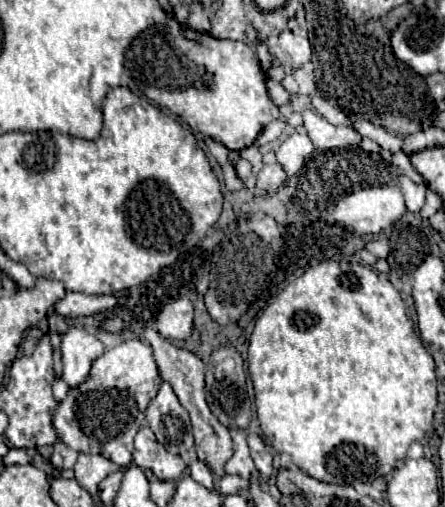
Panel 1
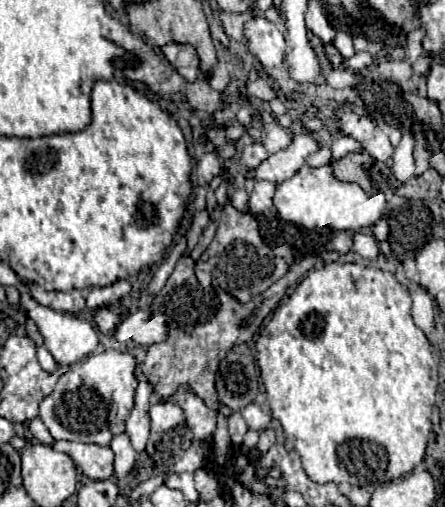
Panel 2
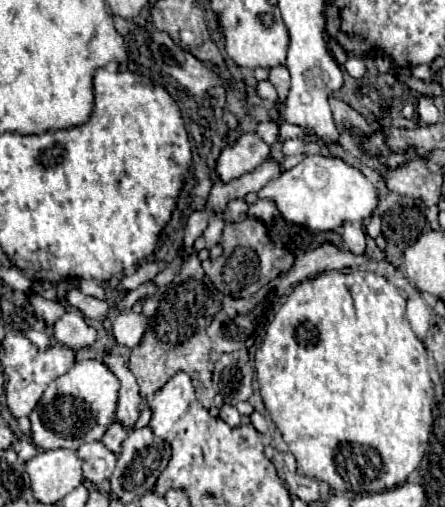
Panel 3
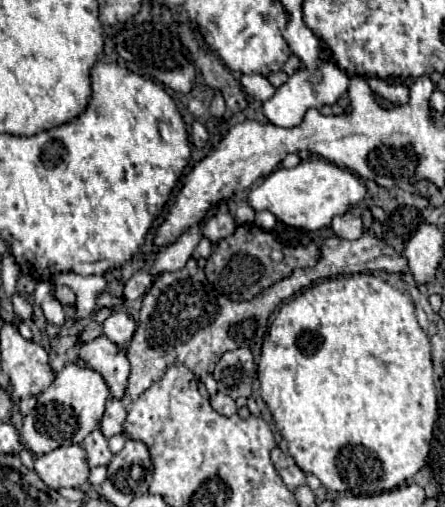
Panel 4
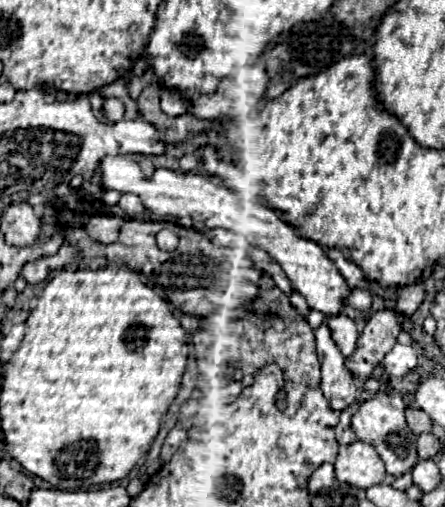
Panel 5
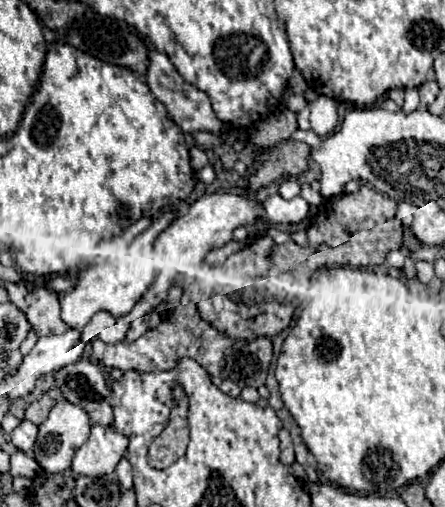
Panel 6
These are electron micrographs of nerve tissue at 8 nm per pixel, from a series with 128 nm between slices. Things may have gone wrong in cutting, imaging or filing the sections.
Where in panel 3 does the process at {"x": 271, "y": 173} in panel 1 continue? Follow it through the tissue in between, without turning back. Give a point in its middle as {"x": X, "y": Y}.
{"x": 236, "y": 213}

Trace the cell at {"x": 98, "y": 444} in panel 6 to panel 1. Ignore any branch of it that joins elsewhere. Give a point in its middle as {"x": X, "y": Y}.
{"x": 21, "y": 498}

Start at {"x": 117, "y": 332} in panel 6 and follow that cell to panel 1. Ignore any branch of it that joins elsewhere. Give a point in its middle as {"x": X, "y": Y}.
{"x": 175, "y": 323}

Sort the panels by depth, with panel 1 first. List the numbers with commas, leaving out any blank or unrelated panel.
1, 2, 3, 4, 5, 6

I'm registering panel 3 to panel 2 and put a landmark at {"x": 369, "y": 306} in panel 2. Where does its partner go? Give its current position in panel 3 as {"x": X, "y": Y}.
{"x": 363, "y": 310}

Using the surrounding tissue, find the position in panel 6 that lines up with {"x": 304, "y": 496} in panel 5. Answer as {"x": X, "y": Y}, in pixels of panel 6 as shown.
{"x": 149, "y": 487}

